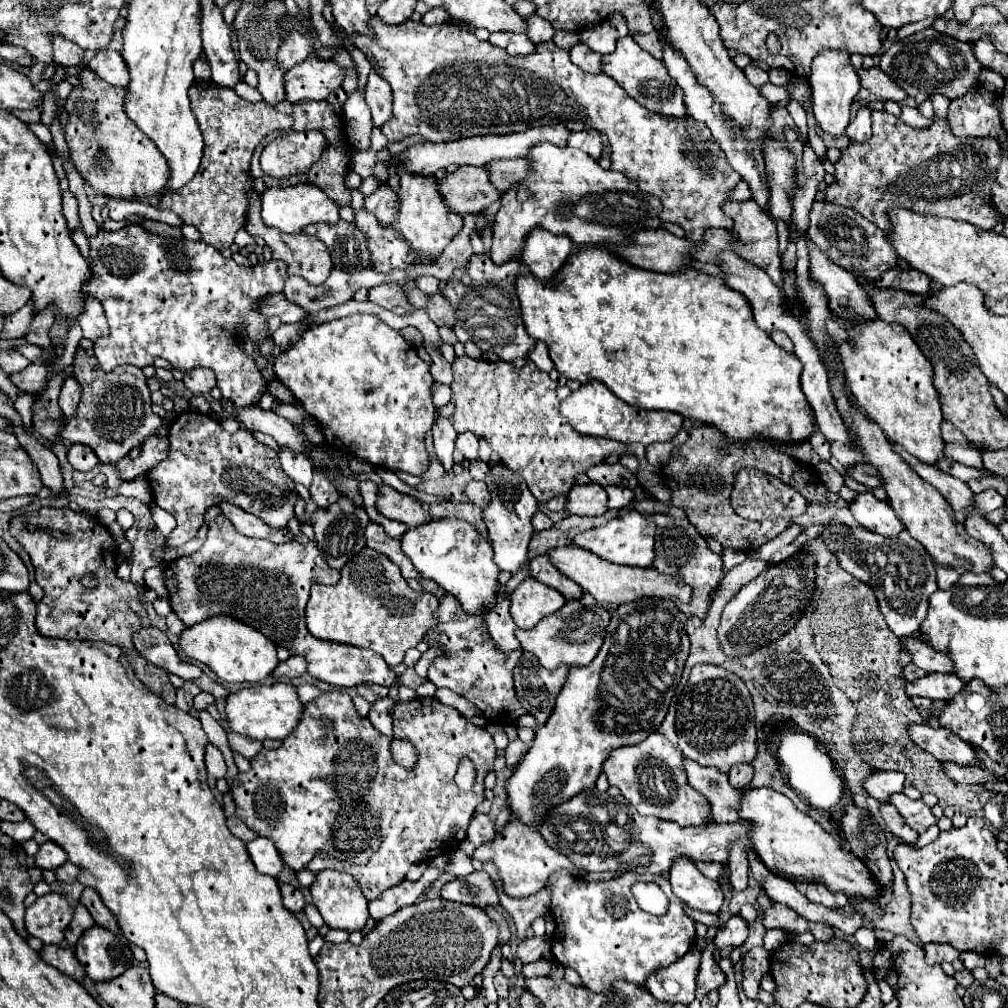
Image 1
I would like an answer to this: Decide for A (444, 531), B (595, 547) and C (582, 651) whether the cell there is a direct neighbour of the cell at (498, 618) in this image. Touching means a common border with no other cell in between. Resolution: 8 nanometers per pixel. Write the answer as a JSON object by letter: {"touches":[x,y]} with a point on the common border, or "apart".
{"A":{"touches":[496,602]},"B":"apart","C":{"touches":[518,639]}}

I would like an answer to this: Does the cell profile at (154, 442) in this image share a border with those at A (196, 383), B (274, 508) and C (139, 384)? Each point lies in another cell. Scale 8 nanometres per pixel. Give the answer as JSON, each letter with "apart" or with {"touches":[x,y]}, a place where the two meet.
{"A":"apart","B":{"touches":[162,459]},"C":{"touches":[146,437]}}

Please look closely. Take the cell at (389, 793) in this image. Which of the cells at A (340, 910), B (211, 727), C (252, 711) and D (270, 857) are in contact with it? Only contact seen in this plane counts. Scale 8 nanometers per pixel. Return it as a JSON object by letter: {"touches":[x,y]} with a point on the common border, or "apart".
{"A":{"touches":[359,886]},"B":{"touches":[232,783]},"C":{"touches":[297,724]},"D":{"touches":[275,847]}}

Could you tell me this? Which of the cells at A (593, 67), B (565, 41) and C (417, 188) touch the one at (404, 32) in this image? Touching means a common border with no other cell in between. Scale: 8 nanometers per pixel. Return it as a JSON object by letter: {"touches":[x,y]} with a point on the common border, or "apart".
{"A":{"touches":[580,67]},"B":{"touches":[559,46]},"C":"apart"}

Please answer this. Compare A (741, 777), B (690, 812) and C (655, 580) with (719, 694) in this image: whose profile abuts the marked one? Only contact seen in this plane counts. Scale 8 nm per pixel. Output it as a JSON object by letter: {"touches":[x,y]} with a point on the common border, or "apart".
{"A":{"touches":[737,764]},"B":{"touches":[681,752]},"C":"apart"}

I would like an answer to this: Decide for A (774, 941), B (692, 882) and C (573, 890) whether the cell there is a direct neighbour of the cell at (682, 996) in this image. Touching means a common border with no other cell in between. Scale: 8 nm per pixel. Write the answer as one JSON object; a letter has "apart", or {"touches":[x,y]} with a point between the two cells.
{"A":"apart","B":"apart","C":{"touches":[669,964]}}

